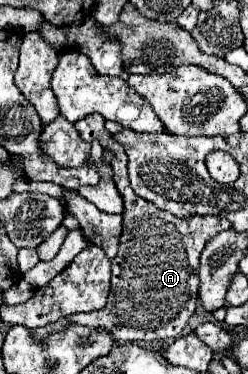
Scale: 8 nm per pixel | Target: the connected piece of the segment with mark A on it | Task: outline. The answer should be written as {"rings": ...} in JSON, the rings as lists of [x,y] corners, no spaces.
{"rings":[[[99,113],[87,115],[75,123],[79,129],[79,135],[87,141],[97,139],[103,149],[109,149],[113,153],[113,181],[123,197],[123,233],[119,239],[117,255],[111,263],[113,277],[111,277],[111,293],[109,301],[103,309],[91,311],[91,313],[79,313],[69,319],[61,319],[53,325],[33,329],[33,337],[45,339],[51,331],[65,329],[65,325],[79,323],[89,327],[105,327],[113,329],[113,337],[117,341],[169,341],[177,339],[183,329],[187,327],[187,321],[195,313],[195,301],[197,301],[197,289],[199,289],[199,255],[205,247],[205,243],[231,227],[231,223],[225,217],[215,215],[193,215],[193,217],[173,217],[171,213],[165,213],[157,209],[155,205],[149,205],[147,201],[141,201],[133,189],[129,189],[127,181],[127,155],[121,149],[117,141],[113,141],[113,135],[105,129],[105,119]]]}

